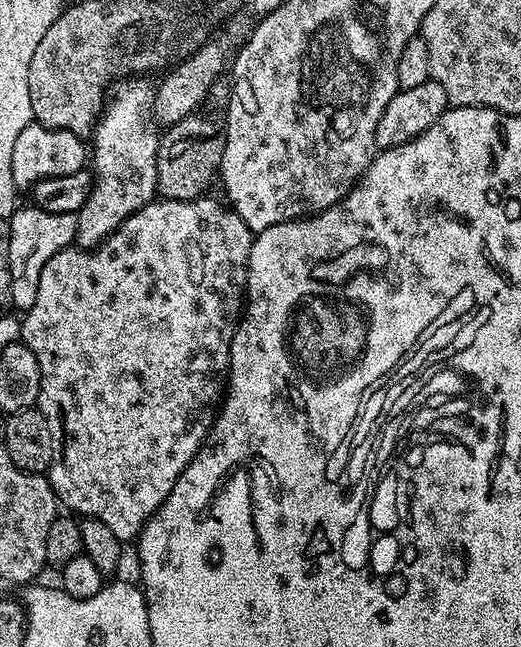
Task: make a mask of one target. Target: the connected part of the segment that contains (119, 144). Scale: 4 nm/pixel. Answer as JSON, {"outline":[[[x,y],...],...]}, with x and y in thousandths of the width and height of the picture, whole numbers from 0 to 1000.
{"outline":[[[242,121],[225,128],[173,206],[173,264],[180,283],[163,315],[144,331],[144,376],[155,383],[186,383],[242,337],[301,308],[299,233],[307,210],[288,184],[296,136],[276,124],[282,122]]]}

